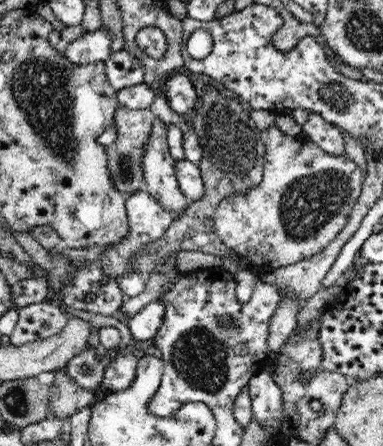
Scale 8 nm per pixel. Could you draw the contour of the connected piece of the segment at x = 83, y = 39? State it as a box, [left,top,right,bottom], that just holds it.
[62,26,111,66]

